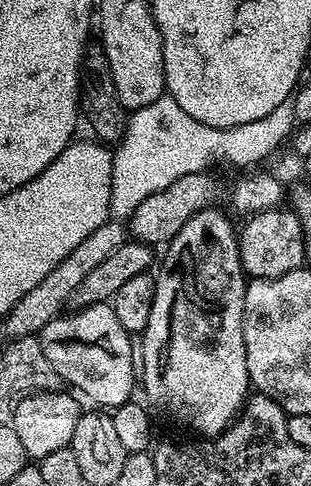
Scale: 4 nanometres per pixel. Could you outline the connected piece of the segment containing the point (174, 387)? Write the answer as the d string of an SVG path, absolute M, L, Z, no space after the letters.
M211 205L206 207L200 213L196 213L186 223L180 233L171 239L165 248L166 260L162 263L162 272L157 272L154 284L156 293L154 294L152 317L146 330L141 332L142 351L140 347L140 379L146 382L146 391L150 394L150 399L162 411L167 411L174 419L179 419L186 427L191 427L194 431L199 431L199 436L213 437L222 434L235 419L242 413L243 407L246 406L246 400L252 391L250 374L248 373L248 357L246 356L246 346L244 345L244 297L246 296L246 285L248 276L242 270L240 253L238 252L239 232L236 227L230 224L230 219L222 211L217 211L217 206Z

